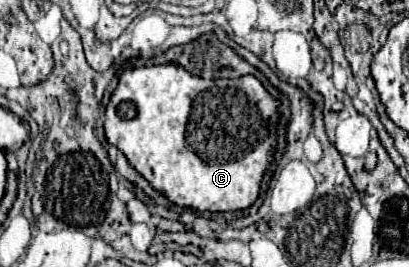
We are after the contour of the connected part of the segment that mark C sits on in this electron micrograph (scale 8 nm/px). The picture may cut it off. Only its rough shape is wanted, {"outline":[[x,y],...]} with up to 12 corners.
{"outline":[[128,69],[106,139],[194,211],[248,209],[278,105],[254,75]]}

